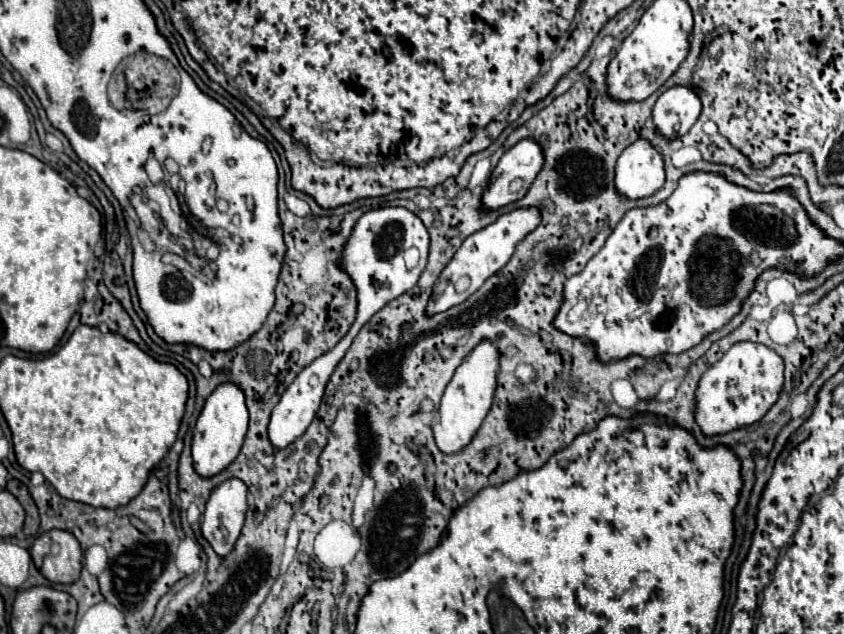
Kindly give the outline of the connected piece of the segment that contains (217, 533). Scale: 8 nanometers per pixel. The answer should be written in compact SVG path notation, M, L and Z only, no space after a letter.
M232 477L212 489L202 519L202 535L220 557L232 551L244 525L246 511L248 487L240 479Z

